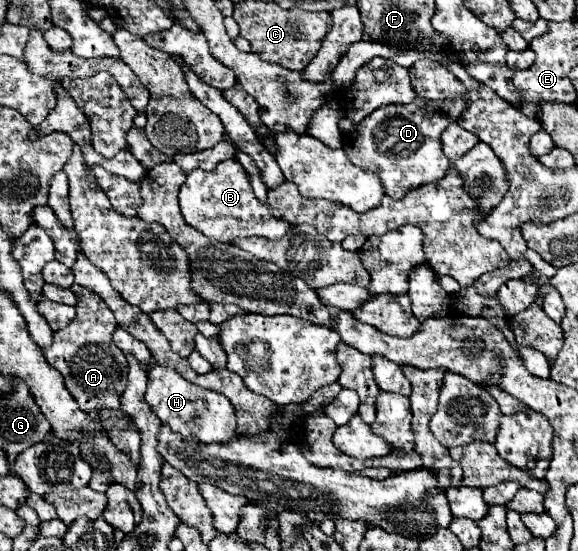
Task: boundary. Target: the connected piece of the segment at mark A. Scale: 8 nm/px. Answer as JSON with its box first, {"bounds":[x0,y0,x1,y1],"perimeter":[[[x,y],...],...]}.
{"bounds":[43,284,127,412],"perimeter":[[[73,284],[71,290],[77,298],[75,320],[53,334],[53,344],[43,350],[47,362],[57,368],[65,380],[65,388],[75,398],[83,412],[93,412],[101,408],[119,408],[121,392],[127,384],[127,358],[113,344],[113,332],[119,326],[107,304],[91,290]]]}

